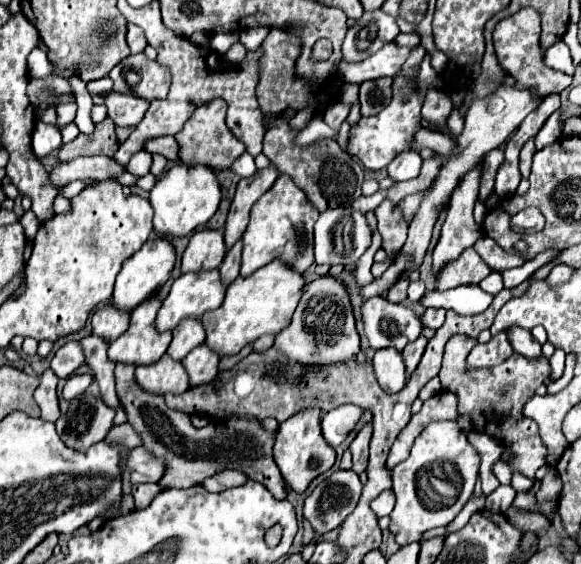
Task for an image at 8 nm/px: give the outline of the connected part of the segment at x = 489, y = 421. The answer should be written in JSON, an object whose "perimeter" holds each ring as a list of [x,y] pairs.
{"perimeter":[[[454,335],[446,343],[444,363],[438,375],[442,389],[458,397],[458,413],[470,415],[476,431],[488,433],[490,437],[502,441],[506,449],[514,451],[514,459],[510,463],[512,471],[522,471],[524,475],[534,477],[534,473],[546,465],[546,447],[538,437],[538,425],[522,415],[522,405],[534,395],[536,387],[548,379],[548,359],[544,355],[538,359],[526,359],[518,353],[512,353],[510,359],[498,367],[470,369],[470,365],[466,365],[466,355],[477,343],[477,339],[466,335]]]}

